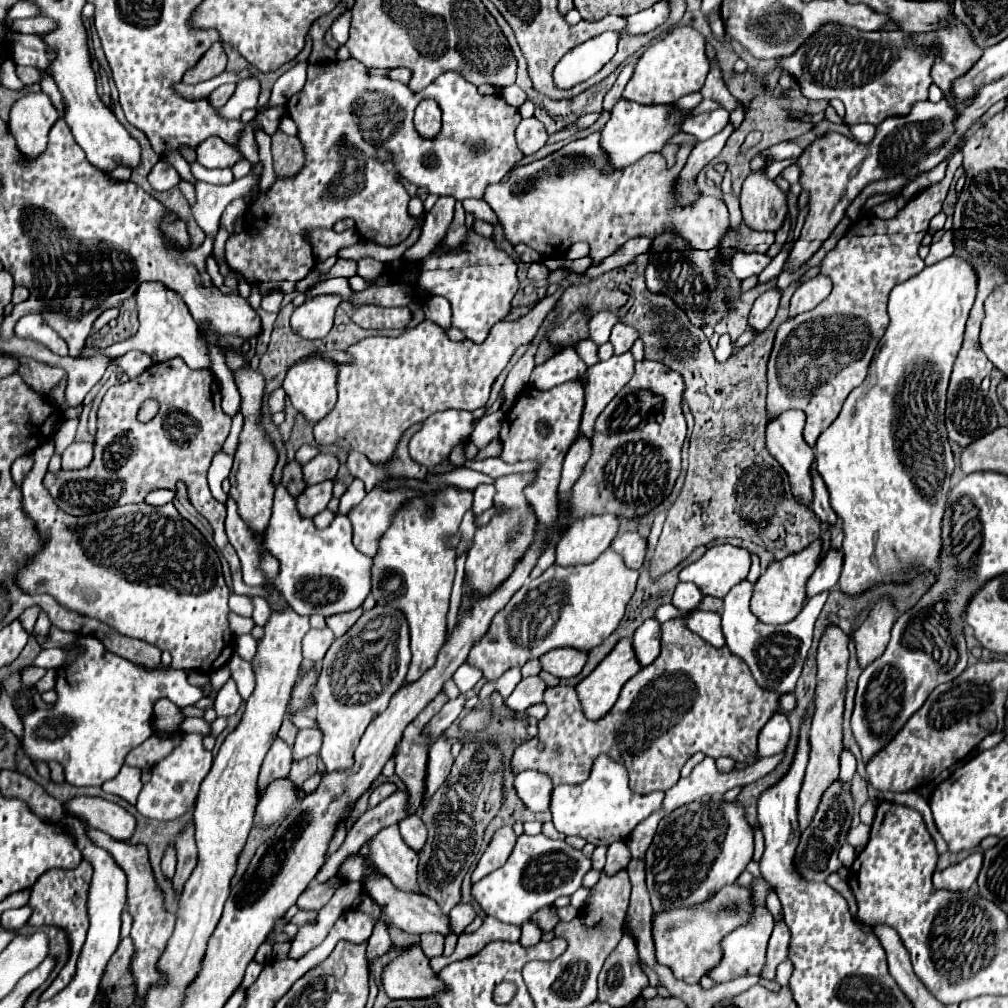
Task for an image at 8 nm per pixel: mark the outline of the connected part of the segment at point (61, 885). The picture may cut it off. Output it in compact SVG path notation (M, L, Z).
M83 860L77 868L73 870L49 870L45 872L37 884L33 886L33 894L29 900L29 906L33 906L33 916L29 920L29 924L33 926L41 926L41 924L55 924L59 928L63 928L69 934L71 940L71 958L65 964L65 968L59 972L57 980L41 994L41 1000L49 1000L51 996L55 996L57 992L61 992L61 988L65 988L75 974L75 962L77 956L81 952L81 946L85 942L85 934L89 928L89 918L87 918L87 890L89 890L89 882L93 876L93 868L87 860Z

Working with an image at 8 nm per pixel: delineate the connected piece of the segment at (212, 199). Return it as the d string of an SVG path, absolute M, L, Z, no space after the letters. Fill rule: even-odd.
M257 164L247 176L235 180L229 186L215 186L207 182L195 184L197 192L197 204L193 206L193 216L195 222L201 226L201 230L215 240L217 230L219 230L219 218L225 210L225 206L235 200L235 198L245 198L251 190L259 188L259 178L261 178L261 164Z

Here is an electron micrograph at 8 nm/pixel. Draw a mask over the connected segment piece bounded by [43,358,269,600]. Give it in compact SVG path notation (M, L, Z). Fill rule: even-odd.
M173 358L165 364L153 364L137 378L121 382L121 386L109 388L97 412L93 462L75 472L47 472L43 484L63 512L85 516L89 512L109 510L117 504L143 502L149 492L159 488L177 492L177 482L183 482L187 486L189 502L209 520L217 549L231 566L232 592L269 600L265 590L251 588L241 580L237 552L223 530L227 508L211 496L207 486L207 468L213 454L221 450L229 430L231 418L221 410L221 390L215 374L189 370L181 358ZM147 398L159 400L161 408L151 422L141 424L137 420L137 412Z

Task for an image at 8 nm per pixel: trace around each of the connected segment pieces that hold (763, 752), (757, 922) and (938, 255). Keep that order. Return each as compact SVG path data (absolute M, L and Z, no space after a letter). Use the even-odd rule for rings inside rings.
M775 714L775 716L765 724L765 728L763 728L761 734L759 734L759 740L761 740L759 758L765 758L765 756L773 756L773 754L783 752L783 750L787 748L789 738L791 738L789 720L787 720L783 714Z
M763 878L755 880L753 884L753 902L755 902L755 910L751 916L751 924L741 926L737 930L733 930L729 936L723 938L721 948L723 948L723 960L717 968L711 970L711 978L715 982L729 982L733 978L745 976L745 974L759 974L763 964L765 964L765 952L767 952L767 942L769 936L773 932L773 916L771 912L765 908L765 898L767 898L767 890L773 890Z
M949 230L949 232L945 232L945 238L941 238L939 242L935 242L935 244L931 246L925 264L931 266L931 264L941 262L941 260L945 260L947 256L951 256L953 250L955 250L955 246L953 246L953 232Z

